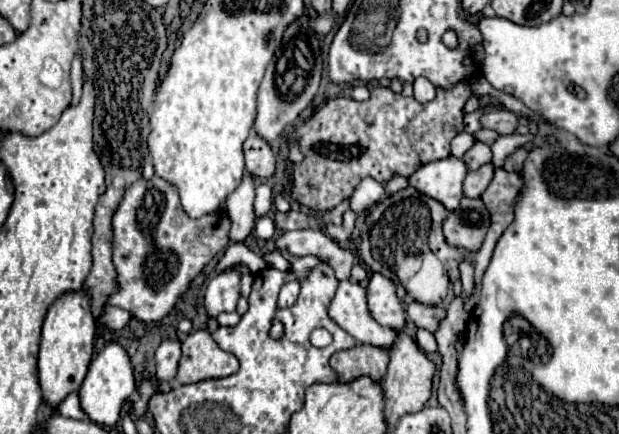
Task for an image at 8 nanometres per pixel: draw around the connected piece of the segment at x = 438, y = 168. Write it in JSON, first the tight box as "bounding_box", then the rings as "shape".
{"bounding_box":[410,157,468,211],"shape":[[[446,157],[440,161],[426,163],[410,175],[410,185],[422,191],[428,197],[438,199],[448,211],[454,211],[460,205],[462,183],[468,167],[458,157]]]}

